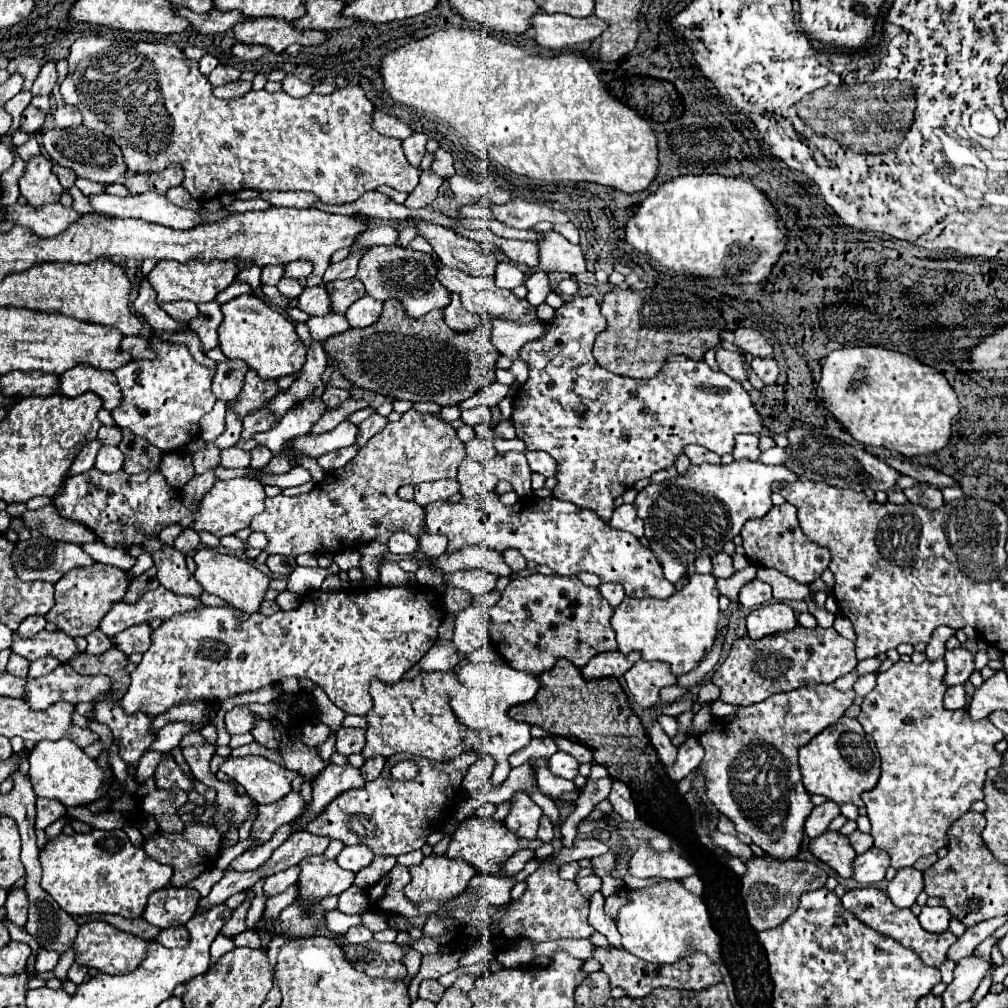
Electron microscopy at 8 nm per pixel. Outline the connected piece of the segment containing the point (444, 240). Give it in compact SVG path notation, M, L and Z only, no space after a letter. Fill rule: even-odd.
M406 218L406 220L398 220L392 224L398 232L412 226L418 230L420 236L424 236L438 260L444 266L450 268L458 268L470 276L486 276L486 278L494 278L494 270L496 270L496 256L492 252L488 252L482 244L478 244L476 240L464 238L460 234L456 234L452 228L444 228L432 222L424 222L424 220L414 220L414 218Z

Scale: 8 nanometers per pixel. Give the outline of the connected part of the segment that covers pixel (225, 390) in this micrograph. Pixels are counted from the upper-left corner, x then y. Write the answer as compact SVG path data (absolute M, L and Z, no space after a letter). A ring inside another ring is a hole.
M242 360L220 362L216 366L216 376L212 380L214 396L224 402L230 402L230 398L238 398L238 390L242 390L246 370L248 370L248 364Z

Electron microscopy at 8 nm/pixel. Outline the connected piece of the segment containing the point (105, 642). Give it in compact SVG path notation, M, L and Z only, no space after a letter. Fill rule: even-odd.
M102 630L90 632L86 636L86 642L88 642L88 648L86 648L88 654L102 654L104 650L108 650L112 646L112 640L106 634L102 634Z

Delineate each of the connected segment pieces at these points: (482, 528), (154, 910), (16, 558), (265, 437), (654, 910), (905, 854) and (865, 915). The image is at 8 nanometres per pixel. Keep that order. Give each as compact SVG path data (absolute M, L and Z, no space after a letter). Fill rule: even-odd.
M486 494L486 496L474 496L464 498L460 502L432 502L424 508L426 512L426 526L430 534L442 534L448 538L446 554L454 554L466 546L486 544L488 548L496 552L504 552L508 548L516 548L526 560L532 560L536 564L548 566L558 576L576 576L580 572L592 572L602 582L618 582L624 586L628 598L668 598L676 592L674 584L670 584L662 568L658 566L654 554L650 548L642 546L638 538L634 538L630 532L620 532L604 526L602 518L594 514L592 510L582 510L570 502L562 502L554 496L550 498L522 498L514 506L504 506L498 498L498 494Z
M166 886L148 896L148 906L142 916L156 928L184 926L196 914L198 900L200 894L196 890Z
M30 538L16 544L12 564L18 578L32 582L44 580L56 584L66 572L80 566L94 564L94 558L78 544L54 542L50 538Z
M304 400L300 404L296 404L294 408L290 408L282 422L276 424L270 430L256 434L254 440L259 445L268 446L272 454L278 454L278 450L282 448L282 442L300 436L300 434L308 434L310 428L318 422L318 418L324 414L326 406L322 400Z
M666 880L656 886L634 890L630 902L618 914L616 926L622 934L622 946L646 962L670 964L694 950L706 952L712 962L720 960L720 938L712 928L706 904L678 880Z
M924 660L922 664L912 664L912 662L896 662L890 670L886 672L880 672L878 678L876 678L876 686L874 690L864 698L862 702L862 710L858 714L858 722L862 724L862 728L866 730L866 734L870 734L874 740L876 740L876 748L880 752L880 760L882 760L882 776L878 780L878 784L874 786L874 790L862 794L862 800L866 804L866 810L868 810L868 818L870 818L870 824L872 824L872 838L874 838L874 846L880 848L880 850L886 850L890 854L890 866L900 870L900 868L906 868L906 866L914 866L916 860L920 860L922 856L930 856L930 854L936 854L936 850L940 846L946 846L946 830L950 828L950 824L954 820L958 820L962 814L966 814L970 810L970 804L974 800L982 800L982 784L984 784L984 778L986 778L986 770L988 768L996 768L1002 764L1002 756L994 750L994 744L998 740L1004 738L1004 734L994 728L988 720L978 720L978 722L972 722L970 716L966 712L950 712L942 706L942 696L946 692L946 686L942 684L942 678L944 678L944 662L942 660L934 660L934 662L928 662Z
M872 886L870 888L854 888L854 890L848 890L842 896L842 904L844 904L844 908L848 912L852 912L868 928L872 928L876 932L882 932L882 934L886 934L890 938L896 938L902 946L914 950L924 960L924 964L928 964L932 968L940 968L940 964L946 960L948 948L958 940L958 936L952 934L950 930L946 930L946 934L930 934L930 932L922 930L918 918L910 910L904 910L904 908L894 906L884 890L878 890L878 888L872 888Z

